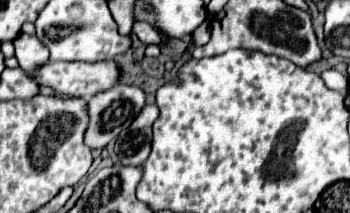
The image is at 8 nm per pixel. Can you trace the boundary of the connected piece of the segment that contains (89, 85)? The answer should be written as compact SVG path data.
M46 62L44 66L28 72L38 86L48 86L56 94L90 98L102 90L118 84L120 70L108 62Z

